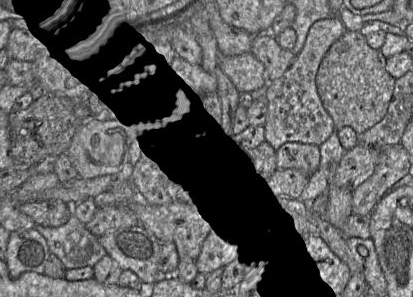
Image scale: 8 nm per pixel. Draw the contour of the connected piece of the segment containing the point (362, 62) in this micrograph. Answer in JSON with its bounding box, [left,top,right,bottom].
[316,31,395,135]

